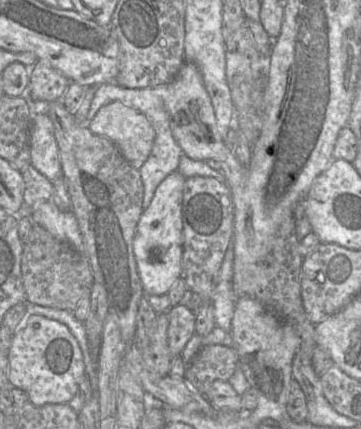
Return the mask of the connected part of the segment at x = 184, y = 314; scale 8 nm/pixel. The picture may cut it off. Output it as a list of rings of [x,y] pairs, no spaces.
[[[177,304],[168,309],[168,345],[172,356],[180,355],[195,333],[195,314],[187,306]]]

